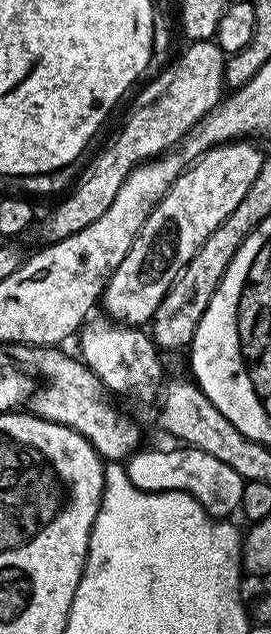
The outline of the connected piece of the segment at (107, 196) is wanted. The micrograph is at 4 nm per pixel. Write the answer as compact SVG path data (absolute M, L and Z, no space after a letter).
M214 39L193 40L186 46L188 48L180 56L178 53L136 98L135 109L123 133L116 138L115 145L104 156L97 157L91 169L84 176L82 173L74 187L62 197L64 200L56 206L51 221L43 228L47 244L69 238L69 234L77 234L77 230L85 230L85 226L97 222L97 218L109 210L113 198L117 198L117 190L127 173L143 161L154 160L156 156L162 156L164 152L170 152L182 144L184 138L197 126L197 122L201 122L201 118L205 118L205 114L213 111L223 99L225 53L221 46Z

